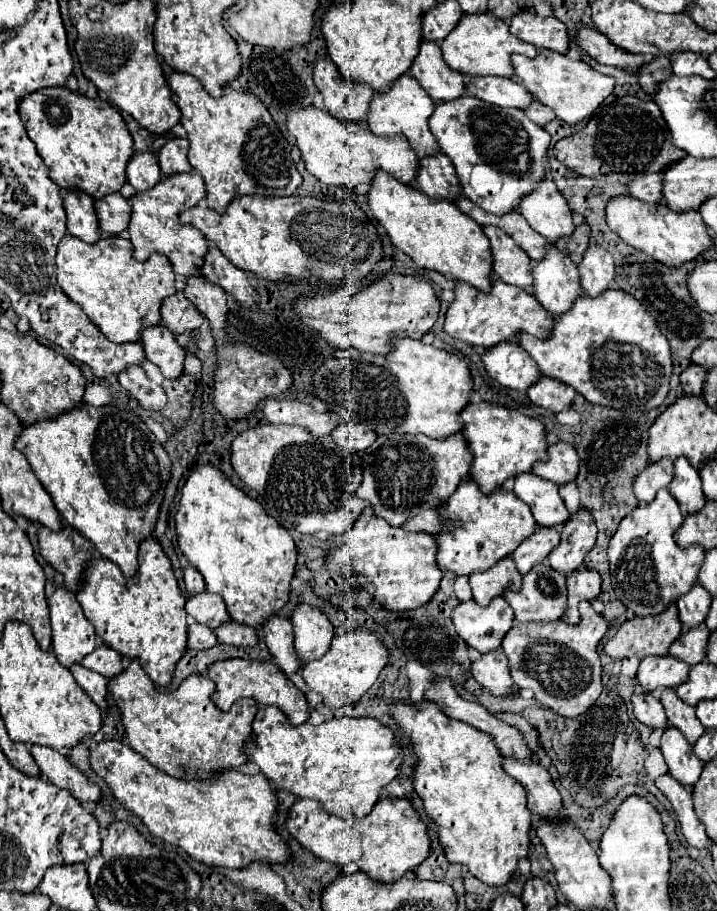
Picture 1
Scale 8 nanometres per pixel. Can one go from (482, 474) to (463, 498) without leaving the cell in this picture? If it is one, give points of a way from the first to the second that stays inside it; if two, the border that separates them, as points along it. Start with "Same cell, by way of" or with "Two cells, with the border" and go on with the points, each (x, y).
Two cells, with the border (470, 479), (474, 480), (479, 485), (479, 488), (486, 495), (491, 495), (495, 490), (502, 488)

